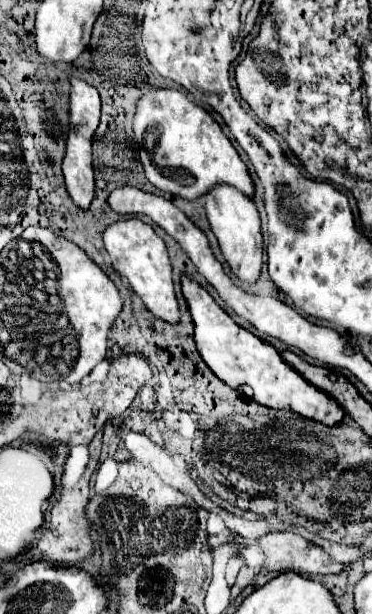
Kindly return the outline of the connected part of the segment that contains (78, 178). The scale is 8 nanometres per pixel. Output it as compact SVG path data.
M71 78L71 100L69 100L69 114L71 114L71 132L67 138L67 154L63 160L63 176L65 176L65 186L73 202L87 210L93 196L95 196L95 178L93 178L93 152L91 152L91 142L93 134L99 126L99 114L101 114L101 100L97 88L89 86L83 80L73 80Z

